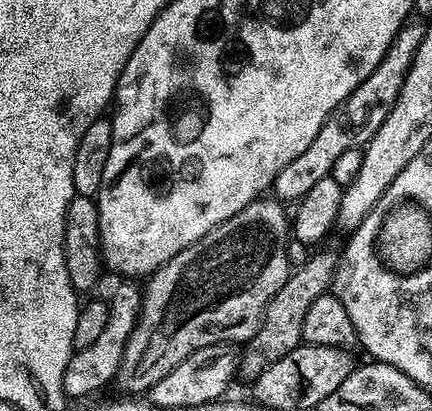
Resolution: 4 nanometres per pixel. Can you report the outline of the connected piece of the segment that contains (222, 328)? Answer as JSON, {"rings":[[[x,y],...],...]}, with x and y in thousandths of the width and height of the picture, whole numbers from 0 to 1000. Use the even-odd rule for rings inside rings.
{"rings":[[[620,477],[604,479],[412,613],[412,623],[403,623],[340,679],[343,698],[331,698],[324,727],[324,766],[292,827],[282,881],[264,922],[266,937],[278,937],[296,956],[289,961],[331,961],[350,939],[366,934],[384,905],[412,895],[412,886],[421,886],[421,876],[431,876],[431,866],[458,847],[542,832],[563,837],[588,818],[611,781],[620,732],[637,720],[644,701],[653,701],[671,664],[671,530],[664,518],[657,523],[655,509],[660,504],[646,489]]]}

